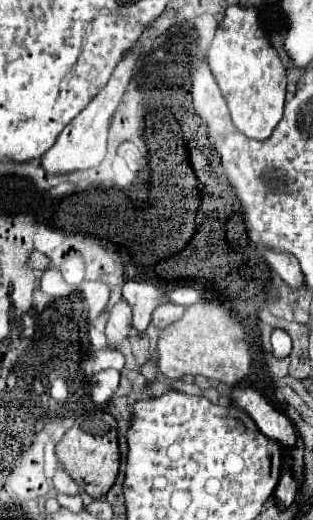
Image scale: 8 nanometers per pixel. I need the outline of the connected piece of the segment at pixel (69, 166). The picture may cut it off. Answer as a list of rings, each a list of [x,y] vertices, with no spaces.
[[[135,46],[126,54],[125,58],[119,62],[119,66],[115,68],[113,76],[109,78],[107,86],[87,104],[87,108],[75,116],[67,126],[65,130],[59,134],[57,142],[53,144],[51,150],[47,150],[43,156],[41,156],[41,166],[49,172],[49,174],[55,174],[55,176],[61,176],[61,174],[71,174],[71,172],[77,172],[77,170],[87,170],[87,168],[93,168],[93,166],[99,166],[103,156],[105,156],[105,146],[107,146],[107,130],[109,130],[109,122],[111,122],[111,116],[115,112],[115,108],[119,106],[121,102],[121,96],[125,92],[125,86],[127,82],[131,80],[131,74],[133,68],[136,67],[137,59],[143,52],[133,52]]]

